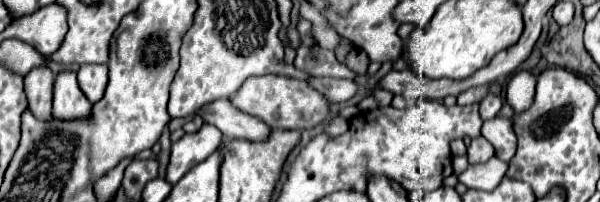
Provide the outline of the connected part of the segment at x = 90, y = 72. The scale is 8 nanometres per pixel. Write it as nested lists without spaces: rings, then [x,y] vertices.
[[[80,64],[78,84],[84,90],[84,94],[88,96],[88,100],[92,100],[92,104],[96,100],[100,100],[100,96],[104,94],[106,82],[108,82],[108,66],[106,64]]]

